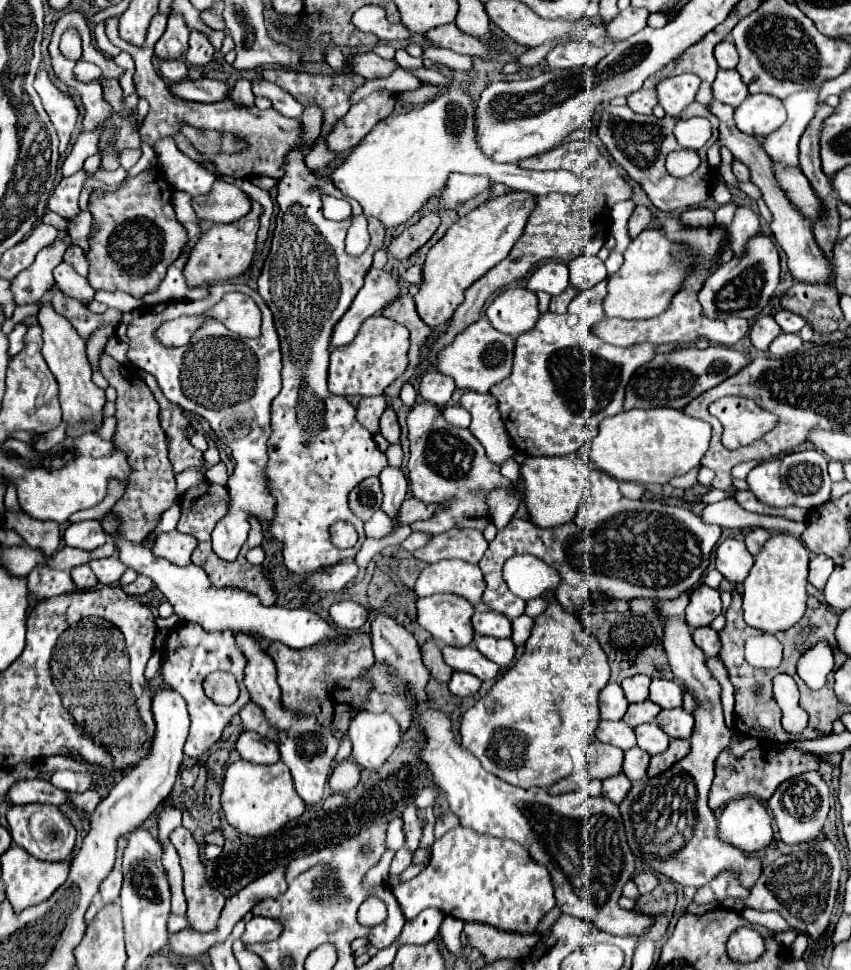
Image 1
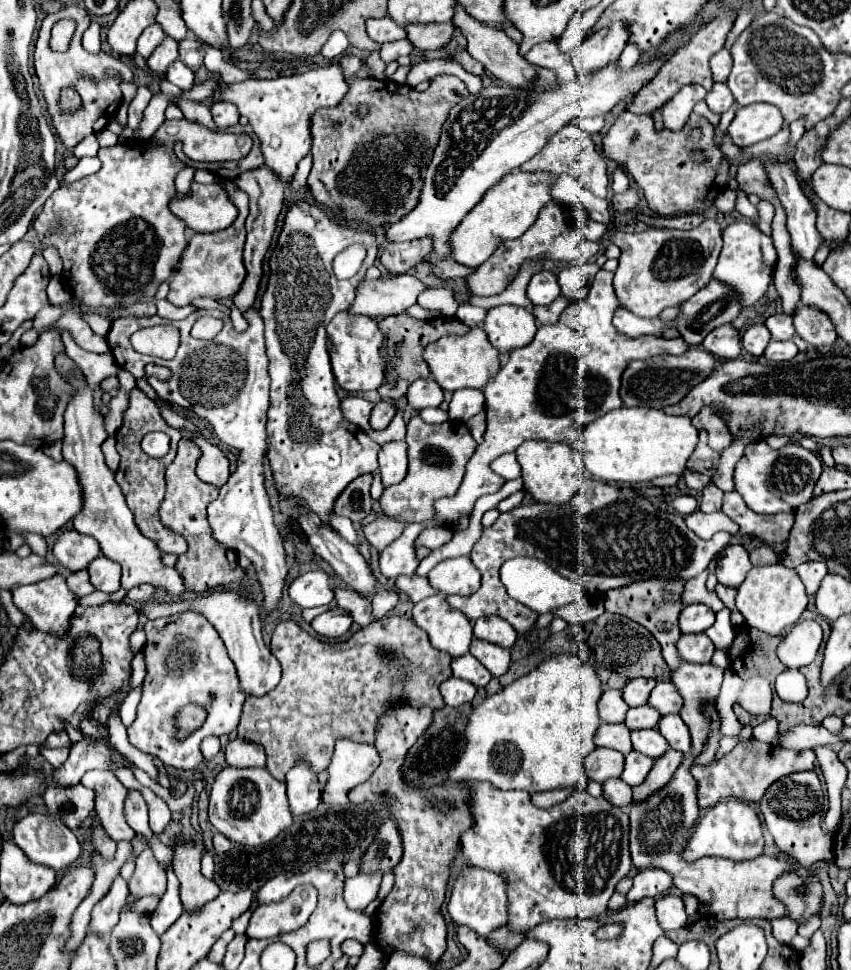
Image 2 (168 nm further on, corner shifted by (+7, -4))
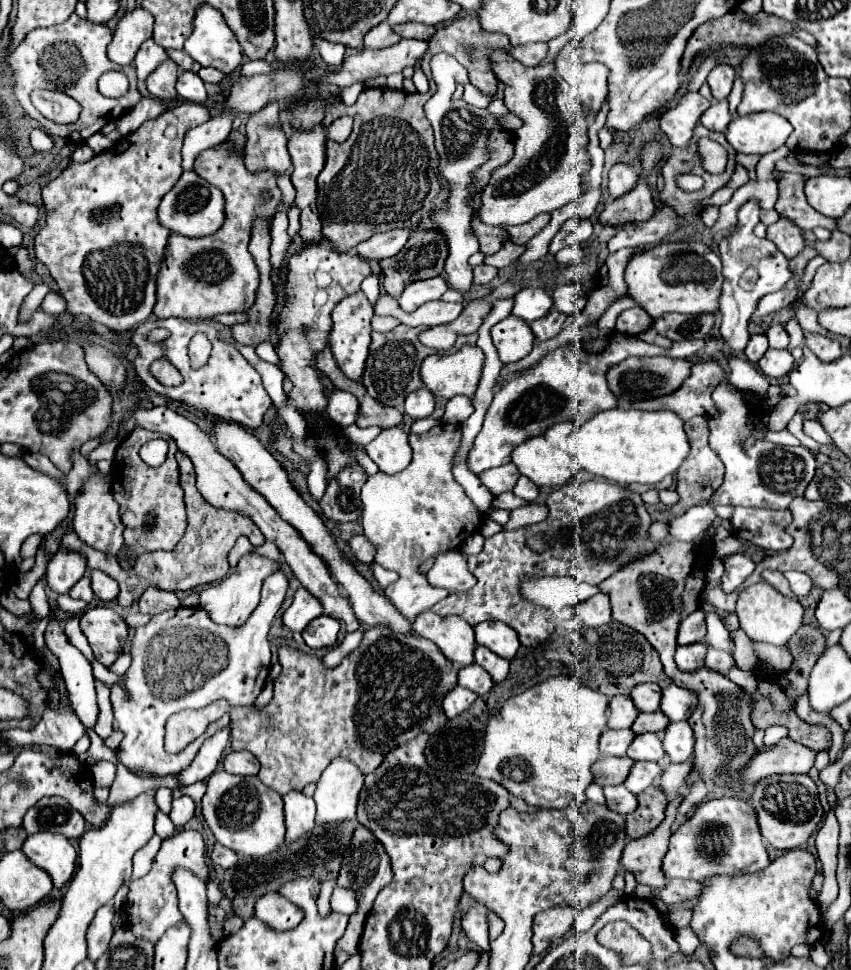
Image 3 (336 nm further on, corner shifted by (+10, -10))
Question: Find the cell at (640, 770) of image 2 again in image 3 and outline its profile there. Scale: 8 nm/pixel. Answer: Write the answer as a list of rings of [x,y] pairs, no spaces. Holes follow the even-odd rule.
[[[636,762],[632,774],[626,778],[624,786],[630,788],[632,794],[642,794],[646,788],[654,786],[658,776],[662,776],[662,766],[656,762]]]

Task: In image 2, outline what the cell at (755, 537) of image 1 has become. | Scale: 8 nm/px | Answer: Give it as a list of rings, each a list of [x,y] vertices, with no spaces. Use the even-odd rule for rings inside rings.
[[[761,544],[753,550],[749,550],[749,558],[751,558],[751,564],[753,566],[765,566],[765,564],[773,564],[777,562],[777,554],[773,552],[773,548],[769,544]]]

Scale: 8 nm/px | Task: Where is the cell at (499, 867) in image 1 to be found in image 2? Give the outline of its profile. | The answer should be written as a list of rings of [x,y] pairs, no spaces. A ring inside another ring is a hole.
[[[465,866],[453,880],[447,912],[455,924],[465,924],[481,936],[487,936],[503,926],[509,926],[507,878],[503,878],[503,874],[491,874],[487,870],[479,870],[477,866]]]

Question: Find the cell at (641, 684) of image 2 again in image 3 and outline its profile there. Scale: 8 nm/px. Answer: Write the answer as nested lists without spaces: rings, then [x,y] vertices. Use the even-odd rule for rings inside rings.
[[[638,684],[632,690],[632,700],[640,712],[656,712],[660,710],[662,688],[658,684]]]

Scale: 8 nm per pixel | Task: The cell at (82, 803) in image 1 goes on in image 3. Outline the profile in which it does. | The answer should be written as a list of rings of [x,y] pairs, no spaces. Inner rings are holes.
[[[50,796],[44,800],[38,800],[36,806],[32,806],[24,816],[24,830],[26,834],[36,832],[56,832],[66,836],[68,840],[76,840],[84,834],[86,822],[80,812],[76,812],[64,798]]]

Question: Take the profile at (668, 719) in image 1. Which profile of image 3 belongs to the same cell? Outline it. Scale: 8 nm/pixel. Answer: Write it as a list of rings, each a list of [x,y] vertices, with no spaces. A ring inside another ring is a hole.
[[[672,722],[662,734],[664,750],[672,762],[686,762],[694,752],[694,732],[688,722]]]

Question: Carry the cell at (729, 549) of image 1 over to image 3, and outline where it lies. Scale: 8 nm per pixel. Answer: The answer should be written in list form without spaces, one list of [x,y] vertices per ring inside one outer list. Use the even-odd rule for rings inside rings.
[[[732,554],[724,558],[724,574],[722,574],[722,588],[724,592],[734,592],[756,568],[756,564],[744,554]]]

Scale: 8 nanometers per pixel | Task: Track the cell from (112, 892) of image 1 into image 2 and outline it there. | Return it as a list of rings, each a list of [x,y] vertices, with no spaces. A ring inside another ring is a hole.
[[[115,878],[115,882],[111,884],[111,890],[107,896],[103,896],[99,900],[99,904],[95,904],[93,914],[91,914],[91,924],[89,930],[105,936],[113,930],[113,926],[119,920],[119,912],[125,904],[125,898],[129,894],[127,882],[123,878]]]

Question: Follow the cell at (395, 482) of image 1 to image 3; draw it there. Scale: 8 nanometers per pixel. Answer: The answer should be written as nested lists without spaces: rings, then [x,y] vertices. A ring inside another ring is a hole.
[[[392,426],[388,430],[382,430],[368,446],[368,456],[378,464],[378,468],[386,474],[396,474],[408,466],[412,460],[412,448],[408,444],[408,434]]]

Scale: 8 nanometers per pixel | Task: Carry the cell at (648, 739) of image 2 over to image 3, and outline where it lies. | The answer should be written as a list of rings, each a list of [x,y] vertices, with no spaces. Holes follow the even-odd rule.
[[[638,734],[634,738],[634,742],[628,748],[628,756],[632,760],[652,760],[658,762],[660,758],[664,758],[664,748],[662,748],[662,740],[658,738],[658,734]]]

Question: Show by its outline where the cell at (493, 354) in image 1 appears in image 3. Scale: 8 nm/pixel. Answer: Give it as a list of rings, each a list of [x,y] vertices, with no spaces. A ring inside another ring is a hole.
[[[464,346],[456,354],[448,356],[426,356],[422,362],[424,386],[440,398],[454,398],[464,394],[474,396],[482,374],[484,352],[478,346]]]

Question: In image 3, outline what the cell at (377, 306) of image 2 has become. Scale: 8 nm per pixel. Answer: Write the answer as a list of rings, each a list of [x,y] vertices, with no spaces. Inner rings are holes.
[[[444,276],[418,280],[418,282],[412,282],[406,286],[406,290],[398,298],[398,302],[400,302],[402,310],[414,312],[416,308],[420,308],[422,304],[426,304],[430,300],[440,300],[446,290],[448,290],[448,282],[444,280]]]

